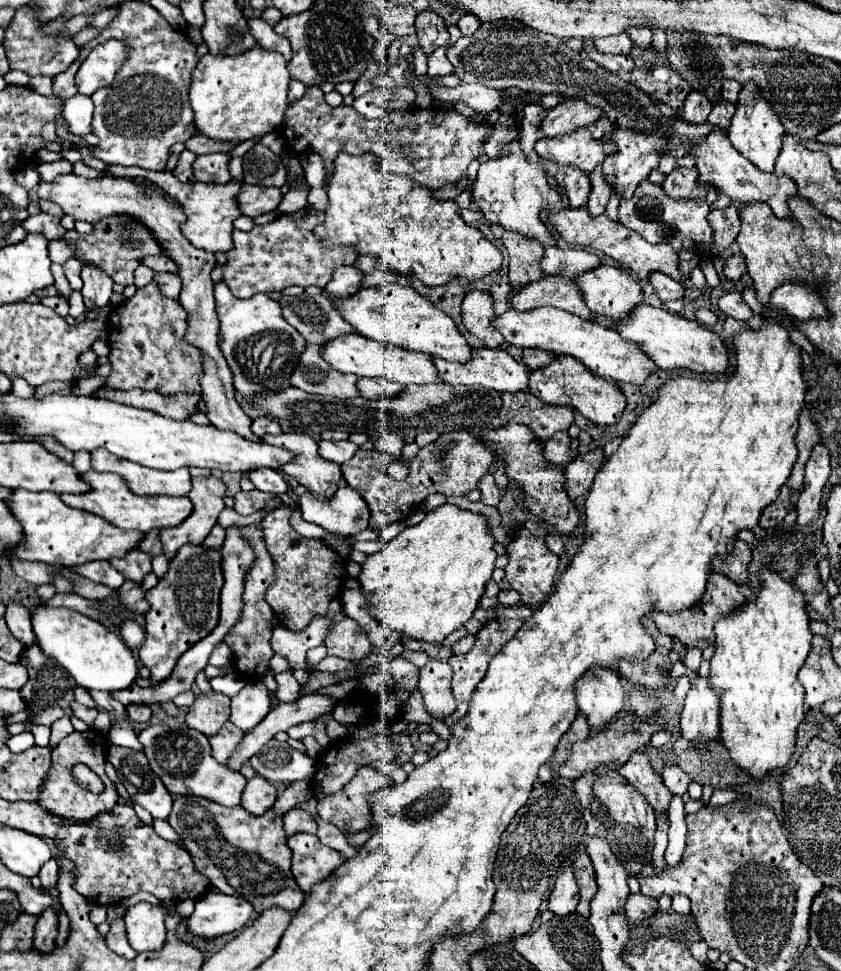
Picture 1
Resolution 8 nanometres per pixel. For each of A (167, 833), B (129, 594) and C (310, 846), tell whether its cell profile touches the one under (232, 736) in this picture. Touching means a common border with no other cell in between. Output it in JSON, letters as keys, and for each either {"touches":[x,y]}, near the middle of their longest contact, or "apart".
{"A":"apart","B":"apart","C":"apart"}

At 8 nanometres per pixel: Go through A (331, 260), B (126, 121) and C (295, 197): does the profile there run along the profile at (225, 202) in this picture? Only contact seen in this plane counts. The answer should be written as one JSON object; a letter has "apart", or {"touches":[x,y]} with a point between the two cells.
{"A":{"touches":[232,241]},"B":{"touches":[137,166]},"C":"apart"}

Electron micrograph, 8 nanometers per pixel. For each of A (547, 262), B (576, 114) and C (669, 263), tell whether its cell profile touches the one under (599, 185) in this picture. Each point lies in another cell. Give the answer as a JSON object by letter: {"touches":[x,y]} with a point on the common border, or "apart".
{"A":"apart","B":"apart","C":{"touches":[593,214]}}

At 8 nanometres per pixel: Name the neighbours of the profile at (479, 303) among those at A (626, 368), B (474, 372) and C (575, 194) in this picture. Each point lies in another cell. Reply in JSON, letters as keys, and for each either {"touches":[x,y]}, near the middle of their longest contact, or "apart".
{"A":{"touches":[496,328]},"B":{"touches":[491,348]},"C":"apart"}

